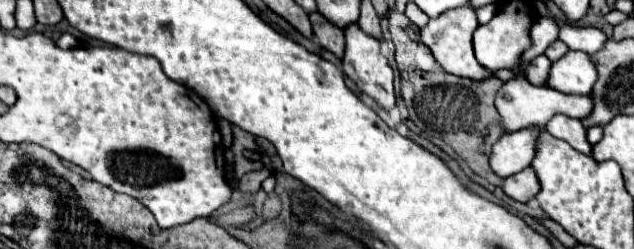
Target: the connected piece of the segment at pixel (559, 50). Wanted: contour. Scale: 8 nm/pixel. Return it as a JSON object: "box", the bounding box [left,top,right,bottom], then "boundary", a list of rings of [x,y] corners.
{"box":[545,40,569,62],"boundary":[[[555,40],[555,42],[545,50],[545,56],[547,56],[549,60],[553,60],[553,62],[555,62],[555,60],[559,60],[567,50],[569,50],[569,48],[567,48],[561,40]]]}

